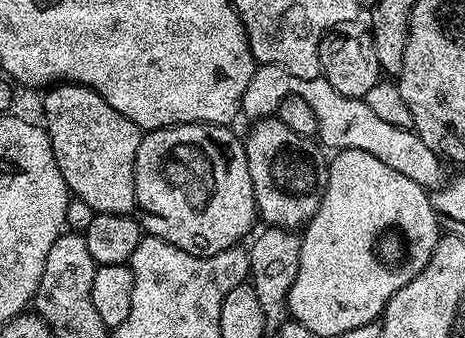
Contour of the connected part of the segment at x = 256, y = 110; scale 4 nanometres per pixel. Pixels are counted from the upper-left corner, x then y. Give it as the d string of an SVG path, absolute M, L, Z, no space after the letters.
M257 65L256 71L250 76L250 84L246 84L246 92L242 96L240 109L243 117L248 117L248 120L271 118L282 104L282 100L286 100L286 96L291 94L302 96L302 100L306 100L306 104L314 108L314 116L318 116L319 141L329 151L332 149L332 152L342 150L370 152L370 156L382 160L382 164L394 168L394 172L402 172L402 176L410 176L410 180L425 188L439 187L445 181L445 163L440 155L420 139L415 129L394 128L394 124L386 124L386 120L381 120L366 105L363 98L342 96L342 92L338 92L338 88L334 88L323 76L302 80L281 66Z

